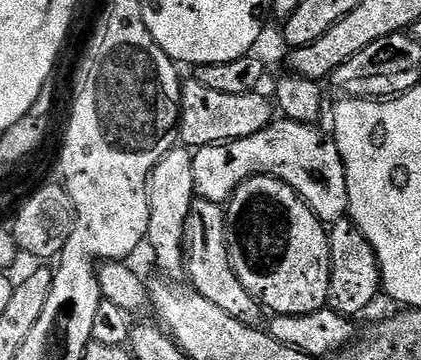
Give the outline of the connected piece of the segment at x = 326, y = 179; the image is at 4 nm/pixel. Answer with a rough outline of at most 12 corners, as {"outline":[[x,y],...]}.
{"outline":[[313,124],[194,153],[203,201],[225,203],[250,177],[285,181],[324,223],[350,204],[338,145]]}

